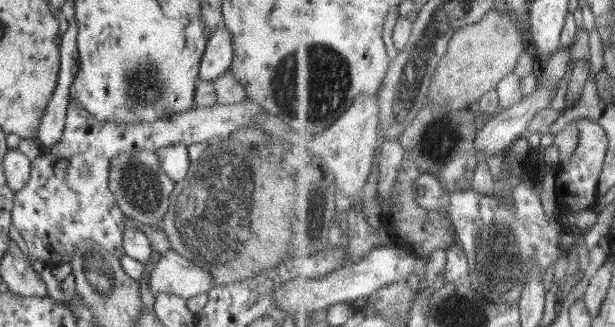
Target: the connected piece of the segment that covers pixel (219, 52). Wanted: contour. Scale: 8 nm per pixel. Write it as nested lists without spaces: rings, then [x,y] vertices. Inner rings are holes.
[[[226,26],[215,29],[208,38],[198,66],[198,80],[214,81],[229,70],[234,57],[232,36]]]

